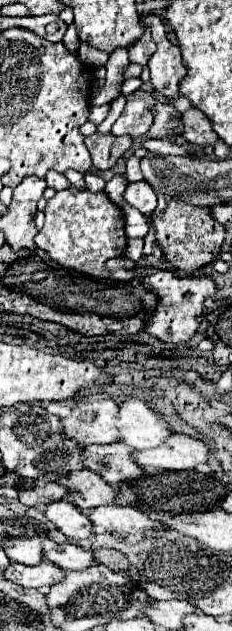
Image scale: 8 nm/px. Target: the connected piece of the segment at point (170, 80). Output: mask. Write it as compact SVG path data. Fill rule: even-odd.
M146 16L142 18L142 24L150 26L152 40L158 46L158 50L148 60L150 84L154 86L154 92L162 94L166 100L174 100L180 96L178 84L186 76L186 66L182 62L180 48L168 40L162 18Z

